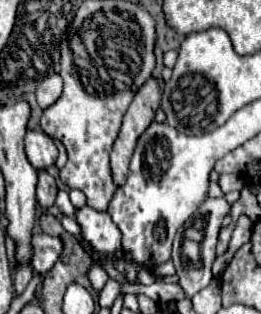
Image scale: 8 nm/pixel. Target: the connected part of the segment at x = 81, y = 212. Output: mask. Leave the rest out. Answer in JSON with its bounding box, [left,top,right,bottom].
[75,205,121,255]

